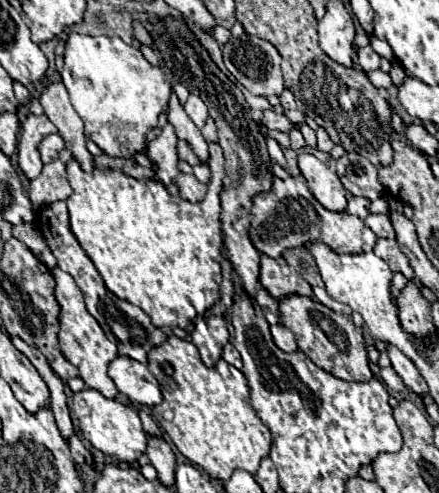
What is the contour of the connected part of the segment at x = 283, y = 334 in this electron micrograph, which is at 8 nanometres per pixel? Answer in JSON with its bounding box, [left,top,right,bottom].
[270,325,298,353]

